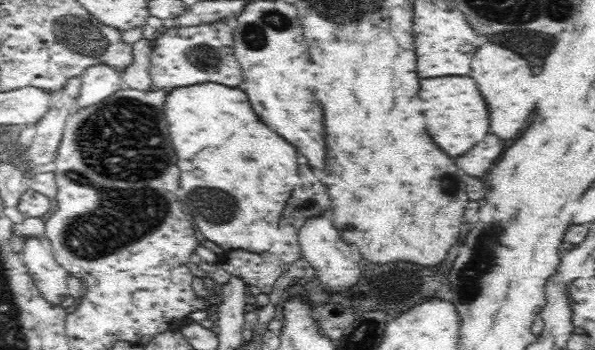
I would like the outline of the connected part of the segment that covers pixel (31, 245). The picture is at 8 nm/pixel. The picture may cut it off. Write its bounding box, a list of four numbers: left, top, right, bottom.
[20,239,69,304]

